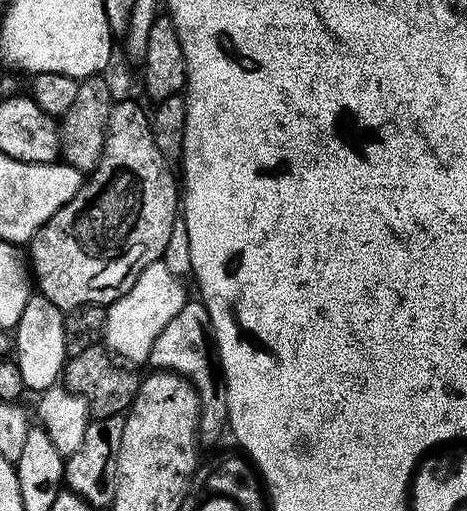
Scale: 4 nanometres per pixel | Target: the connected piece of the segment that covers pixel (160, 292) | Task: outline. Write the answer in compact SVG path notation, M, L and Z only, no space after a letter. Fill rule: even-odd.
M162 260L149 264L139 273L133 288L129 288L125 296L106 307L107 319L102 336L106 349L124 363L146 363L151 357L153 340L161 336L161 328L165 328L165 324L169 324L169 320L173 320L173 316L177 316L177 312L181 312L181 308L189 300L183 283L184 279L169 272Z

